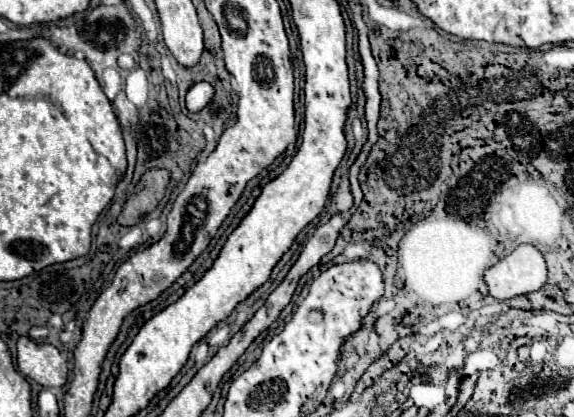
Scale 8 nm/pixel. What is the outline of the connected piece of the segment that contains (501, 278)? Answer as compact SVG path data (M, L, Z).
M529 243L485 271L485 283L495 299L513 299L541 289L547 283L547 265L541 251Z

